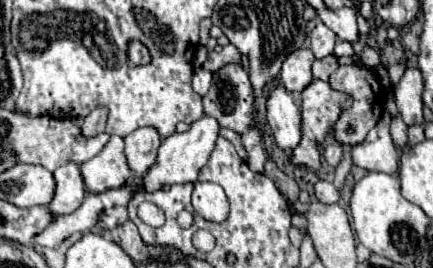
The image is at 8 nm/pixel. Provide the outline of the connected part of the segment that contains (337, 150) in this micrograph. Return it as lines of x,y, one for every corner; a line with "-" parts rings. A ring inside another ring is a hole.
329,143
329,145
325,147
325,151
323,151
323,157
325,157
325,161
327,161
331,167
337,167
339,161
341,161
341,157
343,157
343,147
341,147
339,143

